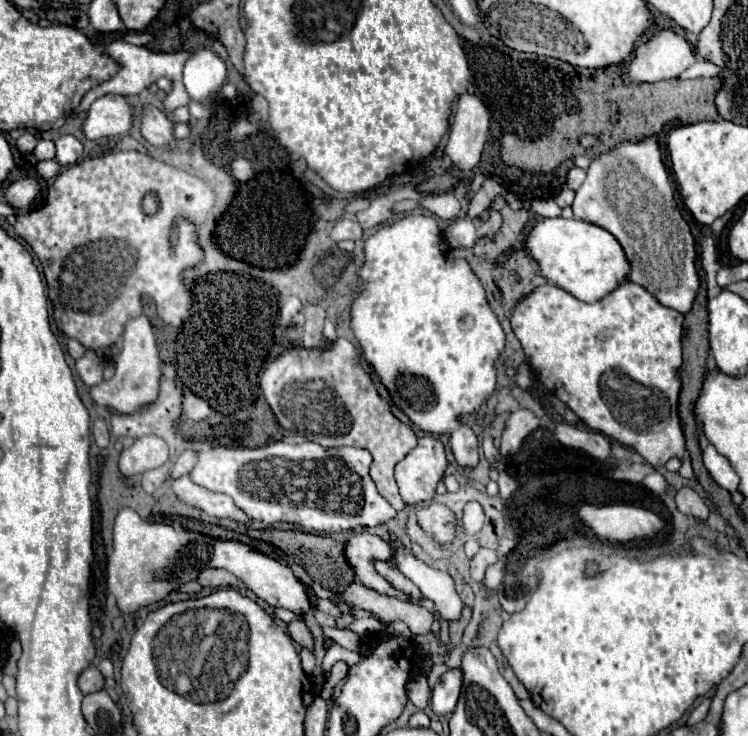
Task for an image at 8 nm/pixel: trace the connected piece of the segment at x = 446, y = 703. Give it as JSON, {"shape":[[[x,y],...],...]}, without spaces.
{"shape":[[[451,668],[439,678],[437,686],[433,688],[433,696],[431,696],[433,712],[437,716],[453,712],[459,694],[461,694],[461,668]]]}

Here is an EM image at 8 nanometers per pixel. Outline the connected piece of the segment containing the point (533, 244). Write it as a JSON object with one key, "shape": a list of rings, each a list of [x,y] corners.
{"shape":[[[549,218],[549,220],[539,220],[533,230],[527,236],[525,242],[529,256],[537,262],[541,276],[545,276],[547,280],[551,280],[553,284],[561,286],[563,290],[567,290],[569,294],[573,294],[575,298],[583,300],[583,302],[597,302],[601,300],[601,296],[607,296],[609,292],[613,292],[613,288],[617,288],[617,284],[625,284],[629,282],[629,260],[625,260],[625,252],[621,248],[621,244],[617,244],[617,238],[607,232],[601,226],[571,218]]]}

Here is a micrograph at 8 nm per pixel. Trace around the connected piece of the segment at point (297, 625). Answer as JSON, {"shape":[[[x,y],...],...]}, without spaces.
{"shape":[[[295,620],[295,622],[289,622],[289,636],[303,648],[311,650],[313,652],[313,634],[311,630],[301,622],[301,620]]]}

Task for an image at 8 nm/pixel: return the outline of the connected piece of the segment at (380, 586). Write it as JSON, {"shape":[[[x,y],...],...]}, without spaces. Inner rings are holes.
{"shape":[[[361,532],[357,536],[353,536],[347,544],[345,544],[345,552],[349,558],[349,564],[355,570],[355,576],[361,584],[365,584],[367,588],[373,588],[375,592],[381,592],[383,596],[397,596],[399,600],[405,602],[413,602],[419,604],[423,608],[433,610],[435,604],[427,598],[415,598],[415,596],[405,596],[405,592],[401,592],[399,588],[393,588],[393,584],[389,584],[375,568],[373,568],[373,560],[385,560],[391,568],[395,568],[393,564],[393,556],[389,556],[389,544],[385,544],[385,540],[381,540],[379,536]]]}

